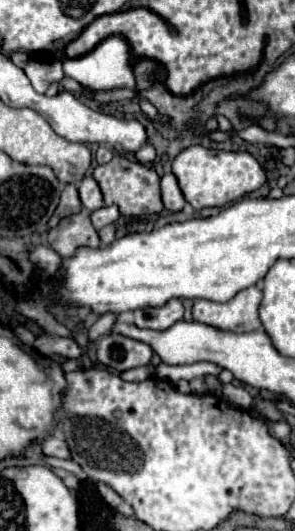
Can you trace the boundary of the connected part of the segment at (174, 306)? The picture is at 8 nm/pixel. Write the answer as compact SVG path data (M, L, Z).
M171 299L167 305L159 307L159 309L151 309L151 307L137 309L137 311L133 311L133 315L135 315L133 323L137 327L163 331L163 329L169 329L173 323L183 319L183 305L179 299Z

